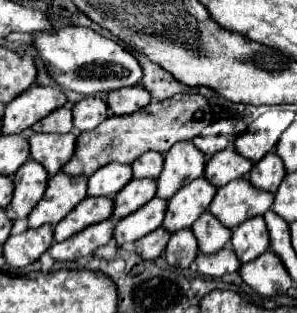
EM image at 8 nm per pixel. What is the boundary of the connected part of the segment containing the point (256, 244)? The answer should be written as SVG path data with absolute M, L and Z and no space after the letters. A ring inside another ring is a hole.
M251 217L245 223L241 223L239 227L235 227L231 245L233 245L235 253L239 255L241 263L253 261L259 255L263 255L269 249L269 233L265 227L265 219Z

